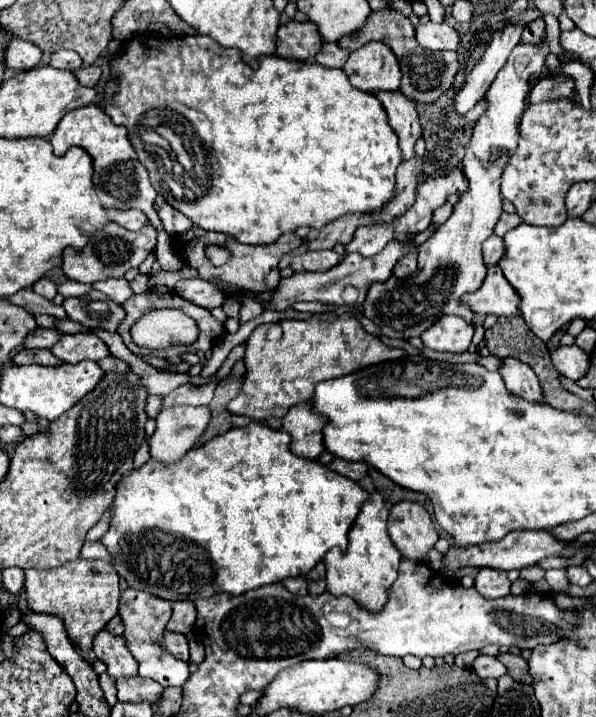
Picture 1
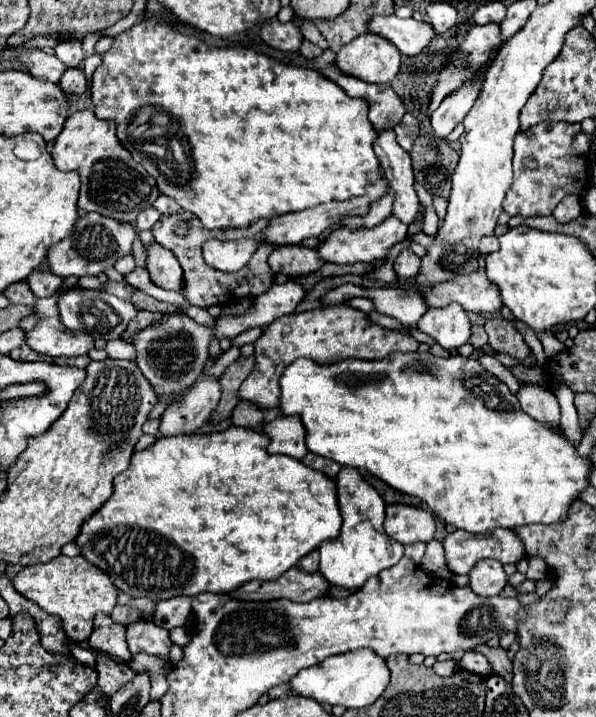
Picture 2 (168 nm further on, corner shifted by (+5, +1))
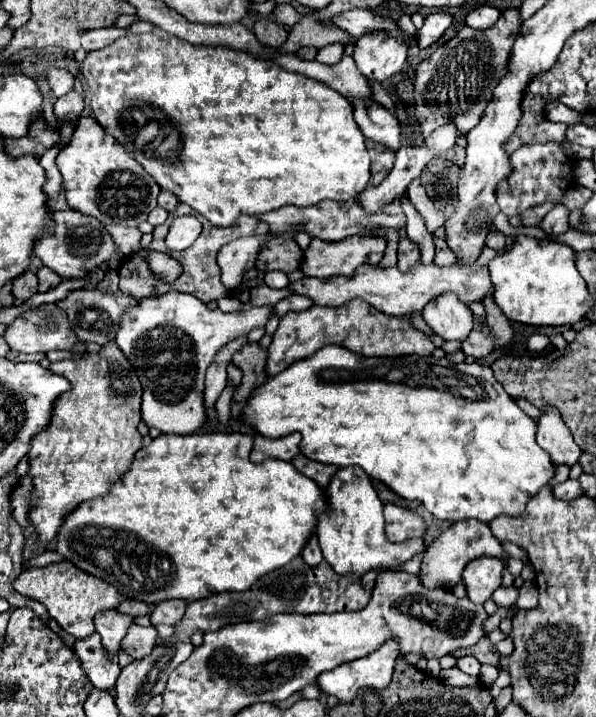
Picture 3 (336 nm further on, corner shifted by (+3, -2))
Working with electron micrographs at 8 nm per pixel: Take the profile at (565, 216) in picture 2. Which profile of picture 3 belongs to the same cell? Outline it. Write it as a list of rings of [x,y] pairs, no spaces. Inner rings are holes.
[[[561,203],[555,205],[555,209],[551,209],[539,223],[539,229],[543,229],[545,233],[551,233],[551,235],[565,233],[567,227],[569,227],[569,211]]]

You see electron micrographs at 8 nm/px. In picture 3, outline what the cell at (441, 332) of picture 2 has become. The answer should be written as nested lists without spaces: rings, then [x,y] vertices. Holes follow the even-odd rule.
[[[439,295],[439,299],[431,299],[423,309],[425,323],[447,341],[465,341],[469,331],[473,329],[473,313],[455,295]]]

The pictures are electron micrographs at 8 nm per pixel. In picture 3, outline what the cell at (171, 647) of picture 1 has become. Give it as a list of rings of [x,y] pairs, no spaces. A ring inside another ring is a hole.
[[[131,625],[127,635],[123,637],[121,649],[127,651],[133,659],[141,659],[141,657],[151,653],[151,649],[155,647],[155,641],[157,641],[157,629],[155,627]]]

